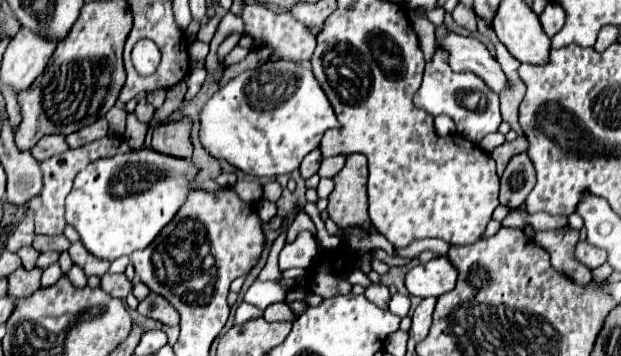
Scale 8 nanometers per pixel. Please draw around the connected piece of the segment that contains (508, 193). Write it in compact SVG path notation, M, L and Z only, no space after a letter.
M527 152L517 154L505 168L501 178L499 202L507 208L517 208L525 202L527 194L535 186L535 168Z

